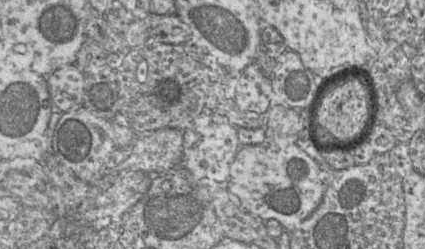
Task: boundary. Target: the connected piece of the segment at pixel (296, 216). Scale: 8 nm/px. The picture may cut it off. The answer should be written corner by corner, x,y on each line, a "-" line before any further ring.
267,144
240,146
230,166
226,188
241,208
263,221
276,219
284,231
293,232
319,206
324,195
324,177
317,163
291,144
286,148

